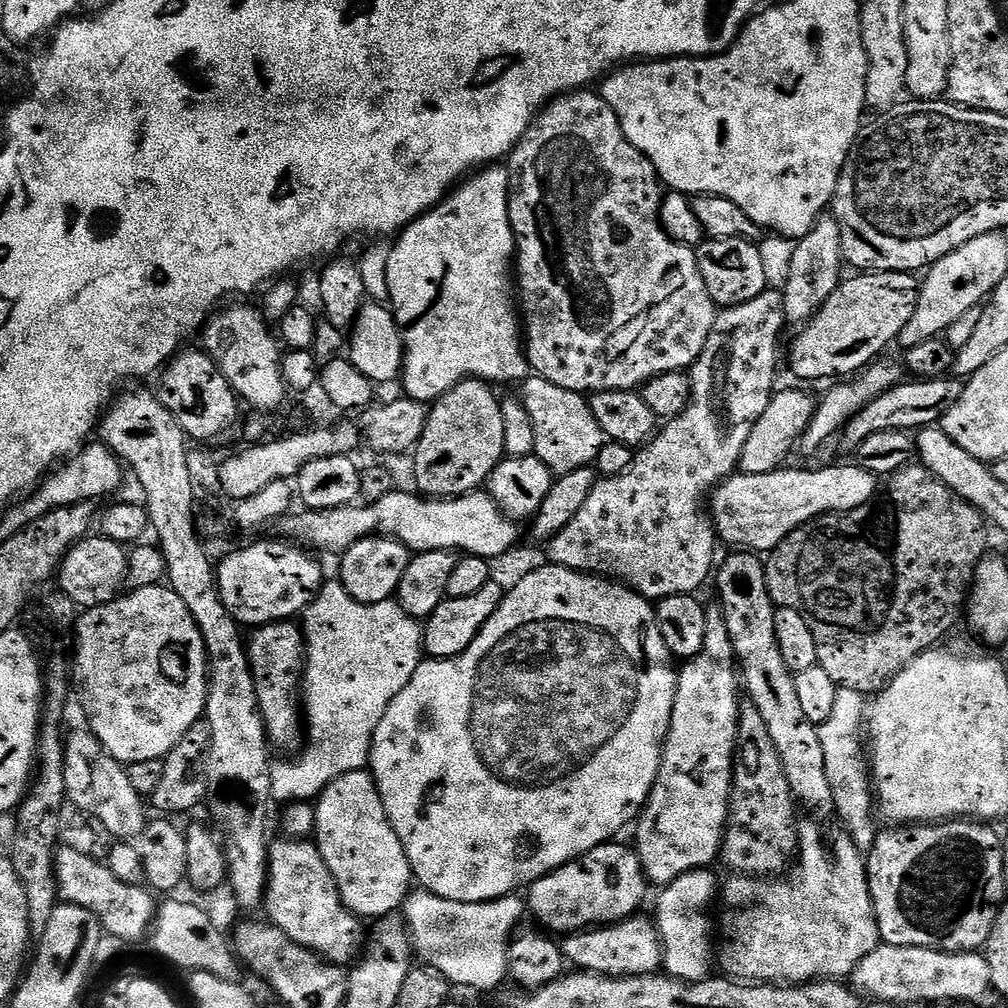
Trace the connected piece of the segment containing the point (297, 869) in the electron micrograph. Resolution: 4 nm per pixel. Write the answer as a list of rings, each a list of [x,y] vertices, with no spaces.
[[[308,838],[273,839],[268,845],[268,890],[264,893],[267,919],[286,938],[309,948],[331,964],[351,965],[366,947],[366,924],[346,907],[330,866]]]

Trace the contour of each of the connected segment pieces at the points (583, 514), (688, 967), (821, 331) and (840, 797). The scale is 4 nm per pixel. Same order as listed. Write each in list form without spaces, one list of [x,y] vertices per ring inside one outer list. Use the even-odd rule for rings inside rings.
[[[766,290],[762,294],[758,294],[758,298],[750,298],[750,302],[742,302],[741,304],[725,307],[717,315],[714,322],[714,330],[710,330],[710,338],[706,338],[706,346],[702,350],[702,354],[690,369],[692,402],[688,406],[688,411],[682,416],[677,416],[674,422],[665,427],[668,428],[665,432],[663,429],[655,439],[639,449],[633,455],[631,466],[621,476],[606,476],[597,479],[594,490],[590,490],[590,498],[586,498],[586,503],[582,506],[582,510],[578,510],[578,515],[570,521],[570,526],[566,526],[566,530],[562,530],[554,539],[547,541],[546,548],[548,548],[549,556],[547,559],[551,563],[557,564],[559,568],[569,568],[575,572],[587,572],[605,578],[615,578],[631,588],[632,591],[653,602],[664,600],[667,596],[686,596],[699,593],[699,588],[707,580],[709,583],[710,577],[714,572],[712,559],[716,556],[718,537],[716,535],[716,525],[713,524],[706,505],[709,503],[714,489],[723,484],[729,476],[737,471],[742,458],[742,446],[746,446],[746,438],[750,438],[750,430],[754,426],[754,422],[758,422],[758,418],[762,418],[762,410],[766,410],[766,406],[772,401],[774,389],[777,387],[777,385],[775,386],[776,347],[780,344],[780,331],[786,328],[786,321],[784,318],[783,291],[772,291]]]
[[[699,868],[693,872],[682,874],[674,882],[670,882],[660,896],[654,911],[654,923],[660,933],[660,946],[662,949],[662,968],[667,975],[675,976],[678,980],[695,982],[709,979],[714,968],[714,912],[712,916],[712,903],[718,900],[718,880],[712,870]]]
[[[869,272],[853,276],[853,280],[841,282],[812,319],[797,331],[800,333],[788,352],[788,364],[798,379],[831,381],[859,373],[884,354],[879,352],[899,341],[902,326],[910,322],[921,286],[913,273]]]
[[[842,688],[837,691],[834,698],[834,710],[830,710],[830,718],[826,718],[824,724],[819,725],[820,741],[822,742],[822,758],[826,758],[826,778],[832,787],[834,802],[836,803],[835,815],[841,816],[848,823],[850,834],[859,846],[860,852],[867,854],[874,846],[878,825],[868,820],[868,811],[874,808],[874,792],[870,787],[870,772],[866,767],[866,760],[860,757],[860,732],[862,736],[862,725],[866,720],[866,700],[861,693]]]

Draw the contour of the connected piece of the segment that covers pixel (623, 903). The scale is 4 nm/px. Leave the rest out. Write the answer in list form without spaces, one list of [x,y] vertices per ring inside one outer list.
[[[620,842],[599,844],[579,860],[546,873],[527,889],[527,911],[533,912],[537,922],[549,928],[549,933],[575,934],[593,926],[615,924],[641,911],[646,881],[640,860],[629,845],[627,848],[616,843]]]

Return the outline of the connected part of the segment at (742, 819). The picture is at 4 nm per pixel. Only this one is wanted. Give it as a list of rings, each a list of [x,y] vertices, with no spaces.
[[[744,698],[740,701],[740,717],[736,723],[736,749],[732,755],[732,789],[728,803],[728,821],[724,827],[724,843],[720,846],[720,856],[733,869],[733,873],[757,878],[776,878],[789,871],[790,865],[798,855],[800,833],[796,820],[798,801],[792,795],[790,782],[786,782],[786,770],[782,770],[782,758],[774,741],[770,738],[770,729],[758,714],[758,706]]]

